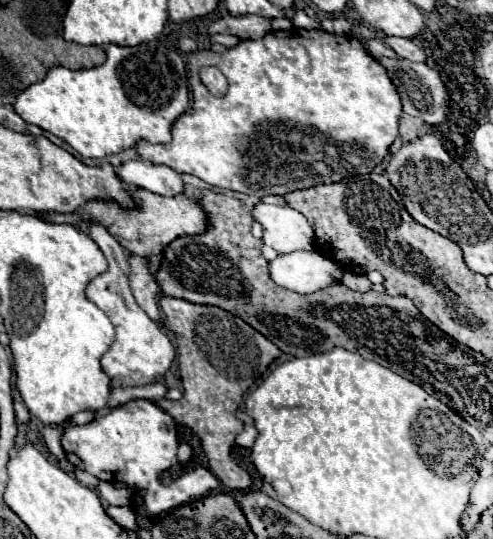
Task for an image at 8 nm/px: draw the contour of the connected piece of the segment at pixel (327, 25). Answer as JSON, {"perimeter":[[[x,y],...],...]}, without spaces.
{"perimeter":[[[343,17],[325,19],[325,21],[321,21],[321,27],[323,27],[325,31],[329,31],[329,33],[339,33],[339,35],[351,31],[351,23],[349,23],[347,19],[343,19]]]}

